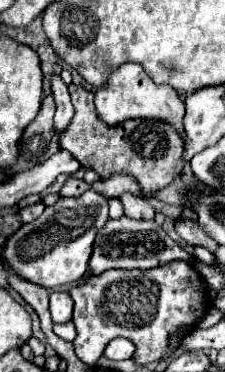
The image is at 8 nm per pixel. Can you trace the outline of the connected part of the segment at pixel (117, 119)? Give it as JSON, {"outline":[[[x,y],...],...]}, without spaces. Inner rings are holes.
{"outline":[[[122,63],[116,69],[116,73],[110,75],[110,81],[106,81],[102,89],[94,89],[94,105],[96,105],[98,117],[108,125],[118,125],[122,121],[136,119],[136,117],[156,117],[176,127],[180,137],[184,137],[184,127],[182,127],[184,101],[170,85],[156,85],[140,65]]]}

